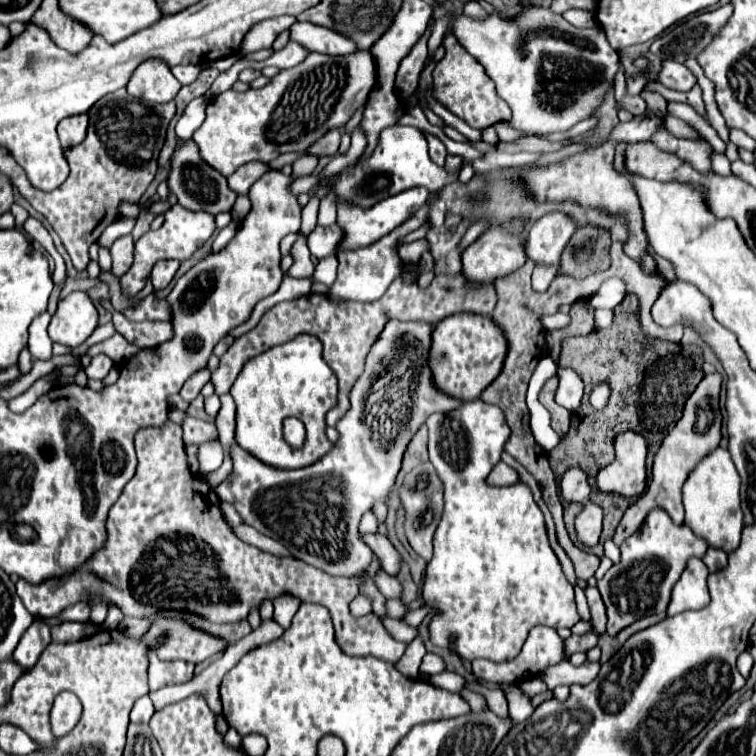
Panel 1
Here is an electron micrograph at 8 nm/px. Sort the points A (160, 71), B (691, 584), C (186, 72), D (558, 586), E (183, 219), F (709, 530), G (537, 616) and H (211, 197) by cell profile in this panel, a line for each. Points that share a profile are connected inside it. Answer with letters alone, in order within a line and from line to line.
A
B
C
D G
E
F
H

